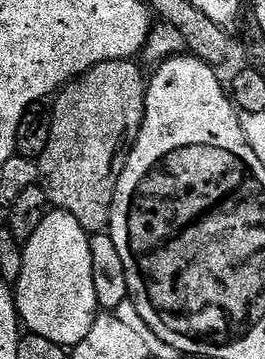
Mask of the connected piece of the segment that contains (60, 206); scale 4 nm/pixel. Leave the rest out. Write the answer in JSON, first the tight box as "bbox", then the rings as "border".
{"bbox":[37,59,149,234],"border":[[[134,59],[106,60],[93,66],[82,76],[70,81],[54,97],[55,109],[49,112],[49,146],[45,146],[45,154],[41,154],[37,161],[39,184],[45,190],[48,205],[52,209],[73,214],[73,218],[77,218],[77,222],[81,222],[89,234],[103,234],[110,229],[117,182],[125,170],[127,155],[137,142],[145,118],[149,80],[146,75],[143,77],[142,70],[135,63]]]}

